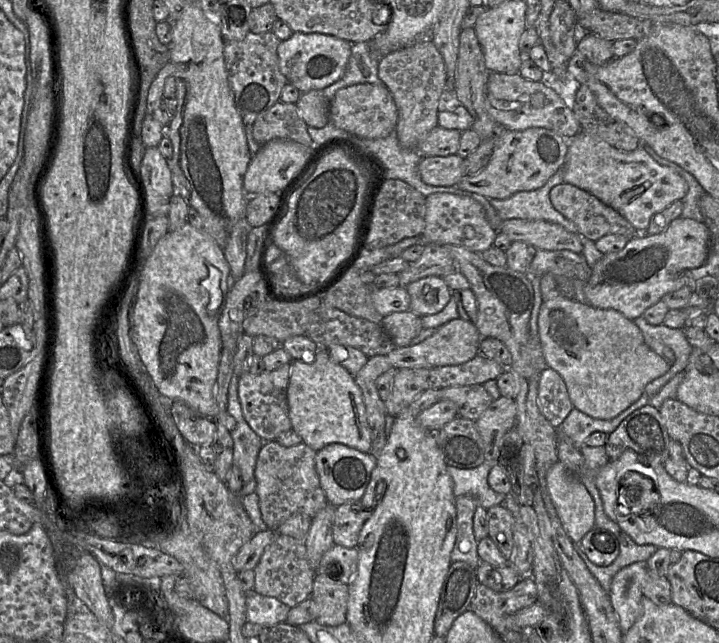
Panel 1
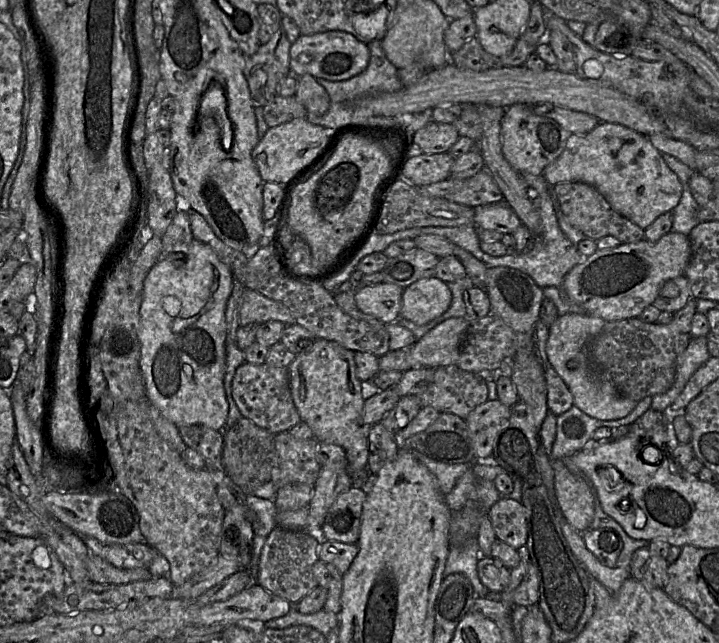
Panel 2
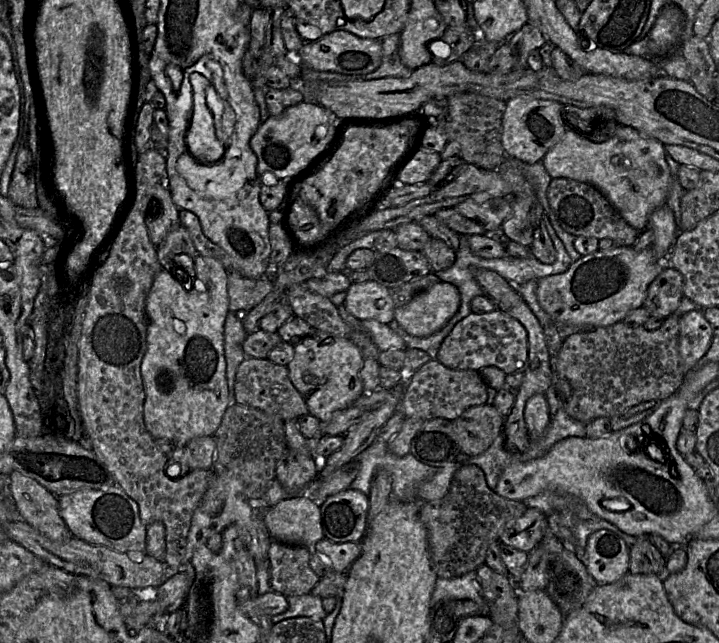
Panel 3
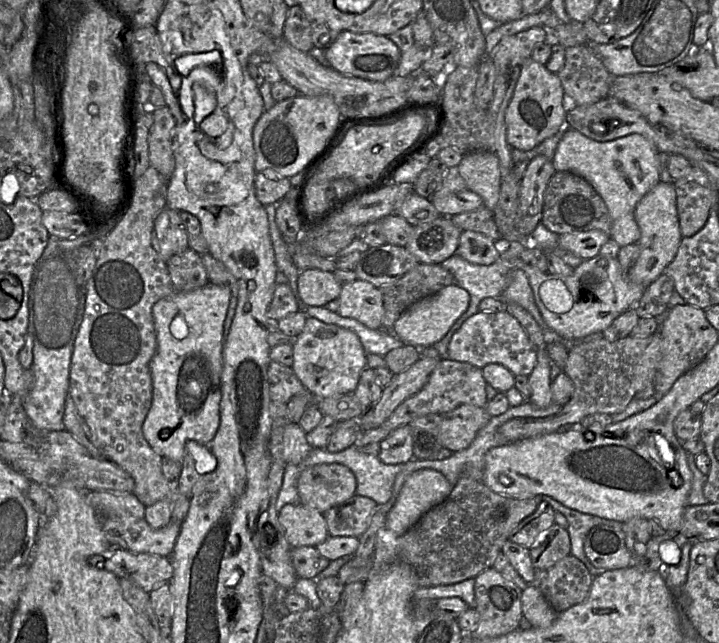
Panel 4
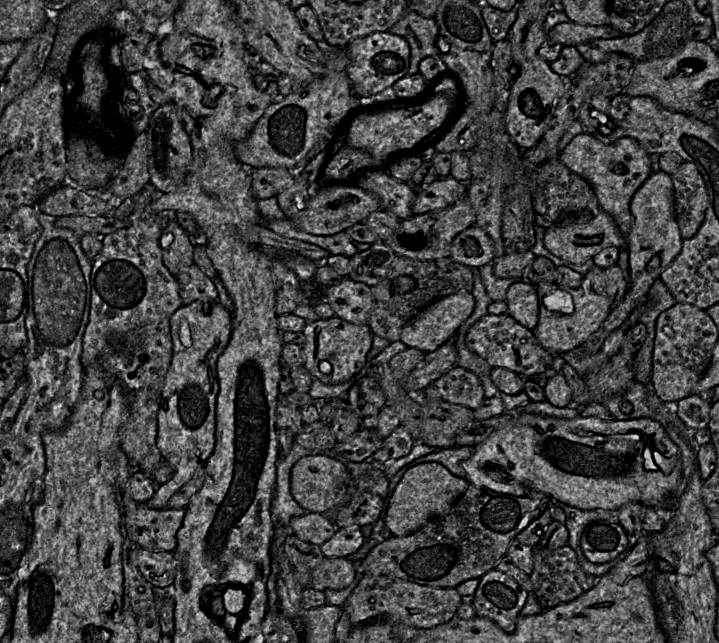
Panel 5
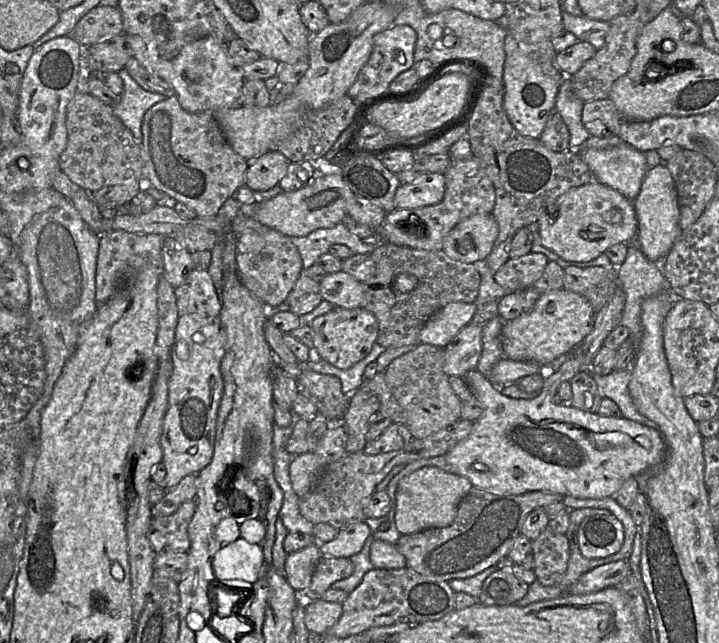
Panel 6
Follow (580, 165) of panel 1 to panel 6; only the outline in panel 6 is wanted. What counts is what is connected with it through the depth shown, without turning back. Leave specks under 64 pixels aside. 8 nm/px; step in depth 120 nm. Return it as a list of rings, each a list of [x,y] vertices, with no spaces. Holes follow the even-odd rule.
[[[621,143],[610,149],[582,149],[579,156],[588,166],[594,181],[606,185],[618,192],[630,201],[637,197],[642,181],[648,171],[645,154],[635,148]]]

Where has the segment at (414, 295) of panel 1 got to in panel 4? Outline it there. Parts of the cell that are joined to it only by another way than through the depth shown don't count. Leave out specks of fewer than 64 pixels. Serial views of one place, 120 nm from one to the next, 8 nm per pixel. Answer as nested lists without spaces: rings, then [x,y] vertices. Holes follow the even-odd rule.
[[[455,284],[446,286],[407,308],[395,321],[393,332],[405,344],[421,348],[431,347],[447,334],[456,320],[467,310],[469,301],[470,296],[465,289]]]

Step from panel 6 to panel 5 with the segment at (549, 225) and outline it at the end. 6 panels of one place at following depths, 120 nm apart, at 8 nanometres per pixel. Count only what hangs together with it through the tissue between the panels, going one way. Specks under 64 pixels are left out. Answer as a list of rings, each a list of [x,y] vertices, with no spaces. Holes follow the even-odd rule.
[[[585,210],[570,222],[547,228],[543,242],[554,256],[573,264],[582,264],[592,259],[604,248],[622,248],[626,245],[626,239],[620,234],[613,218],[603,210],[594,217],[589,210]]]

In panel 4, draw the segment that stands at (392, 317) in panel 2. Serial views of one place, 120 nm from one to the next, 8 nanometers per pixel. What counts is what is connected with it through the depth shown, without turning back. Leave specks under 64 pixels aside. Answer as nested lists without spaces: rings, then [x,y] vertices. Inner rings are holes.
[[[356,279],[342,285],[337,313],[353,318],[370,329],[381,329],[384,315],[383,296],[368,281]]]

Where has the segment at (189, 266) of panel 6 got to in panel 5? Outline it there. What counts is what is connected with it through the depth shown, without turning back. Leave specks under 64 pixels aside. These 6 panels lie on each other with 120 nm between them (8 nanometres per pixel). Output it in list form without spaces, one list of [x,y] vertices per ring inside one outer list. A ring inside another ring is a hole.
[[[173,218],[164,226],[159,238],[159,246],[162,261],[173,276],[182,273],[183,268],[194,263],[195,240]]]

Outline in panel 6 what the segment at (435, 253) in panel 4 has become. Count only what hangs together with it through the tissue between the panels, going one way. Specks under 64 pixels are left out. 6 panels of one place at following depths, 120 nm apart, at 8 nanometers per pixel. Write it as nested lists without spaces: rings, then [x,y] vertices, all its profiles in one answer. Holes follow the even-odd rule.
[[[474,156],[463,160],[450,159],[443,175],[445,192],[438,204],[414,209],[396,208],[387,213],[382,226],[374,233],[397,246],[437,251],[442,250],[444,238],[460,221],[473,215],[491,213],[495,205],[495,189],[481,160]]]

